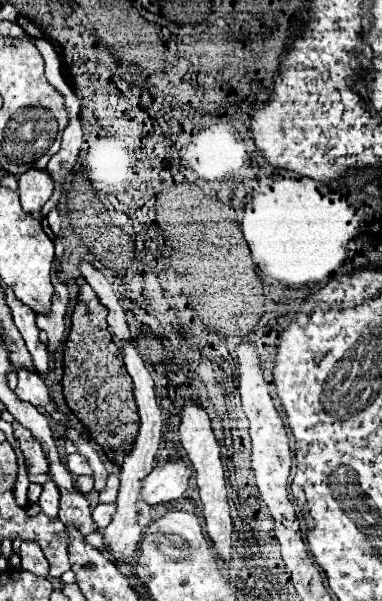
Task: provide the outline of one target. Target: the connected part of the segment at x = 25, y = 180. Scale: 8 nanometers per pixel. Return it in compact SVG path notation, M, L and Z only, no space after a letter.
M32 167L30 171L18 177L18 183L20 183L18 187L20 203L28 213L38 213L54 191L54 181L46 169Z

